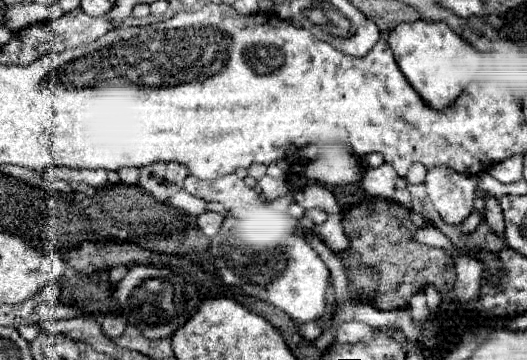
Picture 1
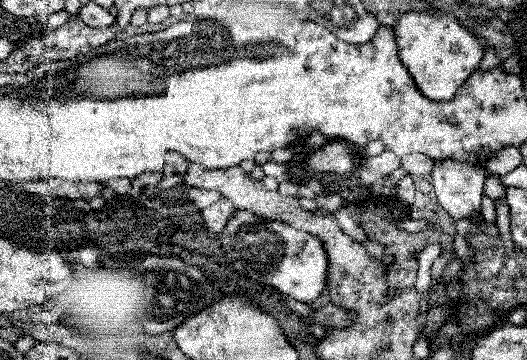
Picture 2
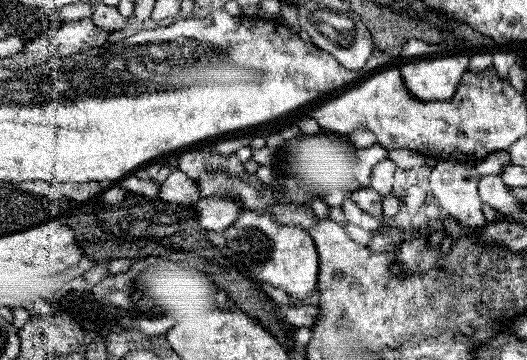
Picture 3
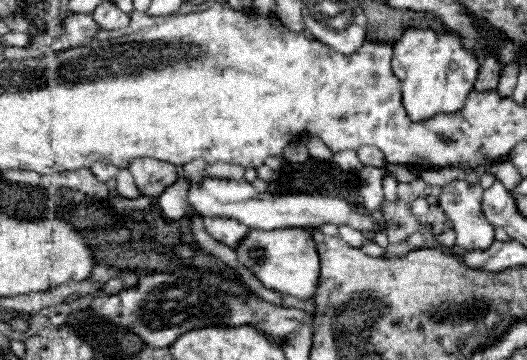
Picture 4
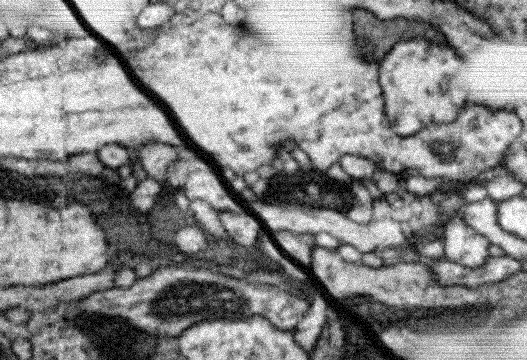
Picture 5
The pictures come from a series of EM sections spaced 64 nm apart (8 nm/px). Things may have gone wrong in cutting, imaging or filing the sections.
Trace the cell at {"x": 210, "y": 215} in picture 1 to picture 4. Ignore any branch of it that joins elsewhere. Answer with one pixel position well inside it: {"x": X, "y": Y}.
{"x": 227, "y": 231}

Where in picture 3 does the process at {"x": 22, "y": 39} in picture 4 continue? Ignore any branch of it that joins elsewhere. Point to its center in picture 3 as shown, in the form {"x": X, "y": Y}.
{"x": 9, "y": 47}

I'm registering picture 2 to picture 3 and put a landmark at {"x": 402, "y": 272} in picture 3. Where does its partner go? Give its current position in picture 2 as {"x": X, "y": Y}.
{"x": 408, "y": 272}

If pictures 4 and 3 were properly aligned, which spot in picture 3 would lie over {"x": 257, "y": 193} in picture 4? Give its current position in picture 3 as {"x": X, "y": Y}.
{"x": 252, "y": 175}

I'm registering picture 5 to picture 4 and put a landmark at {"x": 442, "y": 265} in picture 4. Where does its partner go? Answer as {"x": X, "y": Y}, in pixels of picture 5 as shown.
{"x": 431, "y": 276}

